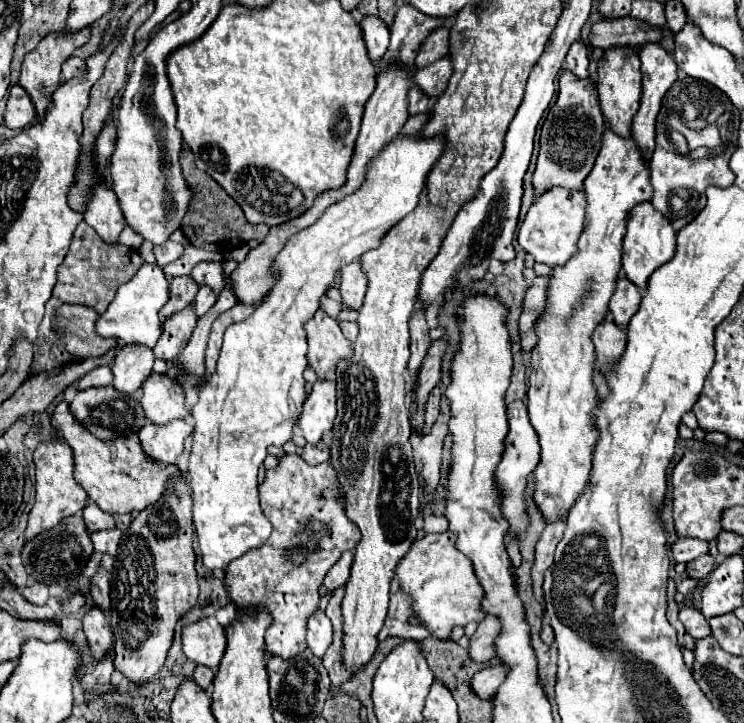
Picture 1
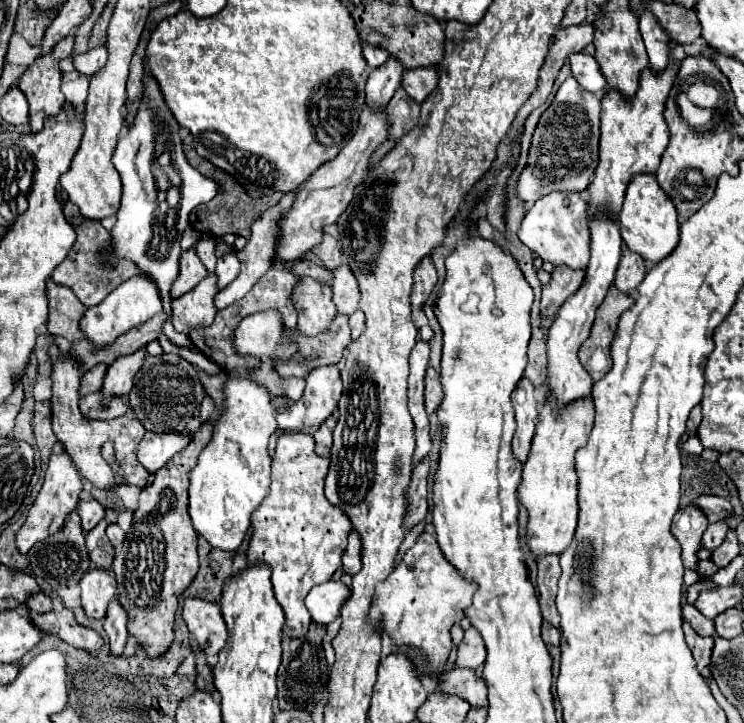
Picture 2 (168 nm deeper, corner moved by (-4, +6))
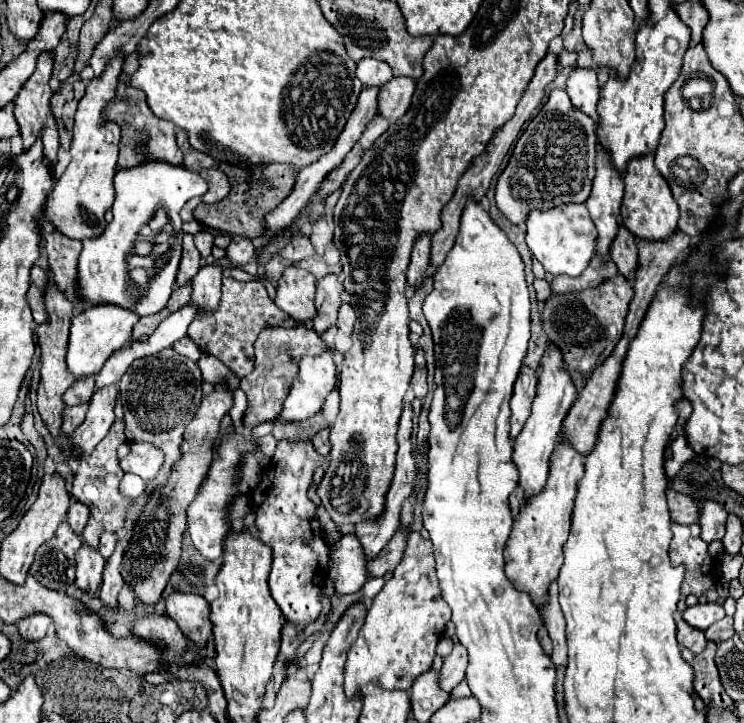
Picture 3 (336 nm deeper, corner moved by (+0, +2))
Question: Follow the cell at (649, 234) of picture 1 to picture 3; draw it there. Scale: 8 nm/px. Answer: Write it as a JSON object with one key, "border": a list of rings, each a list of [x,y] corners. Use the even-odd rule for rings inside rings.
{"border":[[[654,154],[634,158],[628,164],[624,176],[624,200],[622,200],[622,226],[638,238],[666,240],[674,236],[678,228],[678,204],[672,198],[668,182],[654,168]]]}

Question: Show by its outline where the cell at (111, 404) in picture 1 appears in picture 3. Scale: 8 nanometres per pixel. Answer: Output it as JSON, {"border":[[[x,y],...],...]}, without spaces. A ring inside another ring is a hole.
{"border":[[[78,404],[78,406],[66,408],[66,410],[64,410],[64,416],[62,416],[62,420],[64,420],[62,430],[64,430],[66,434],[72,434],[72,432],[82,424],[84,416],[86,416],[86,404]]]}

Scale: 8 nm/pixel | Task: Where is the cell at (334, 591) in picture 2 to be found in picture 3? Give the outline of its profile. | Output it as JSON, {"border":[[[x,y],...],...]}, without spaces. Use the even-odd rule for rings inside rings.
{"border":[[[346,534],[340,542],[330,546],[328,578],[334,582],[334,596],[356,594],[364,586],[366,560],[354,534]]]}

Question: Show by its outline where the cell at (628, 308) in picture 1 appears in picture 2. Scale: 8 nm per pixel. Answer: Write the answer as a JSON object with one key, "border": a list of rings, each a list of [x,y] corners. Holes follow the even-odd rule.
{"border":[[[624,248],[618,270],[616,270],[616,280],[614,280],[618,290],[632,294],[636,290],[636,286],[644,280],[644,276],[646,276],[646,264],[644,264],[642,256]]]}

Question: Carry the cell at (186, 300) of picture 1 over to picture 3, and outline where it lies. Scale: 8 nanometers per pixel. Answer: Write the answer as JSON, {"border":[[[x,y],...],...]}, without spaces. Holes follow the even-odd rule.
{"border":[[[184,234],[184,248],[182,248],[180,270],[176,276],[176,286],[186,286],[200,270],[200,266],[202,266],[202,258],[194,246],[194,238],[190,234]]]}

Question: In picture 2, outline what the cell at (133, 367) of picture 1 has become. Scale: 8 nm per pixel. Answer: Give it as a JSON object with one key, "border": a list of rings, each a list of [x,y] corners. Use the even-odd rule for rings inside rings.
{"border":[[[138,350],[138,354],[118,358],[108,366],[102,384],[104,406],[110,404],[112,396],[126,396],[130,392],[130,386],[134,384],[134,374],[138,372],[138,366],[142,366],[142,358],[144,358],[144,350]]]}

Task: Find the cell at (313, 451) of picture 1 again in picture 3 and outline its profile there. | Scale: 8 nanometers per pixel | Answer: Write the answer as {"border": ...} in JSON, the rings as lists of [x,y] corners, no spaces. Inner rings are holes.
{"border":[[[324,428],[324,430],[320,430],[320,432],[312,438],[312,444],[314,444],[316,452],[322,454],[322,456],[328,456],[328,454],[330,454],[330,440],[328,440],[328,432],[330,432],[330,428]]]}

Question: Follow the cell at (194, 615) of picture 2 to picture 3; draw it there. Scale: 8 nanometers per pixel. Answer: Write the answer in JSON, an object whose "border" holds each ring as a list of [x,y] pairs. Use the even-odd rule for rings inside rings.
{"border":[[[174,592],[166,600],[166,612],[192,644],[200,648],[208,644],[214,624],[210,622],[210,604],[202,596]]]}

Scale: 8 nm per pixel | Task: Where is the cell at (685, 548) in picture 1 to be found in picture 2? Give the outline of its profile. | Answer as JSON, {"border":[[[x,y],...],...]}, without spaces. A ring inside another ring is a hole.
{"border":[[[714,522],[708,526],[708,530],[704,532],[704,538],[702,538],[702,546],[708,548],[708,550],[714,550],[718,548],[724,538],[726,538],[726,532],[728,532],[728,524],[726,522]]]}

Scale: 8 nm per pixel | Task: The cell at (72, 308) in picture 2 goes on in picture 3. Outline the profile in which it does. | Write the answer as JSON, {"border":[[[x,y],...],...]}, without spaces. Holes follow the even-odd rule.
{"border":[[[32,266],[32,282],[30,282],[30,290],[28,290],[28,302],[30,302],[36,324],[46,322],[46,318],[48,318],[46,304],[44,304],[46,286],[48,286],[48,274],[40,266]]]}

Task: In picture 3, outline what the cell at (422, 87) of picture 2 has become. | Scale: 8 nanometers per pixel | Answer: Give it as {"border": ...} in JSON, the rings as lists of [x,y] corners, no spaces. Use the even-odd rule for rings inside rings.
{"border":[[[392,78],[386,82],[378,96],[378,114],[388,120],[398,120],[406,114],[410,106],[410,98],[414,94],[416,80],[414,78]]]}

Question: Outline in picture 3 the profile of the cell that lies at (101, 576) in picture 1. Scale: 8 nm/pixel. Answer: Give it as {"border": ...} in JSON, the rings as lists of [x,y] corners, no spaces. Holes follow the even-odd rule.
{"border":[[[116,420],[110,428],[110,432],[106,434],[106,438],[96,446],[94,454],[90,454],[90,458],[82,458],[82,462],[78,462],[76,468],[76,476],[74,476],[74,486],[72,486],[72,496],[78,498],[78,502],[86,504],[90,508],[90,520],[88,526],[82,532],[82,540],[86,546],[90,548],[98,548],[98,540],[102,532],[118,532],[124,522],[126,522],[126,510],[132,504],[130,500],[126,500],[120,494],[120,480],[124,476],[118,458],[116,458],[116,448],[120,444],[126,442],[124,436],[124,422]]]}

